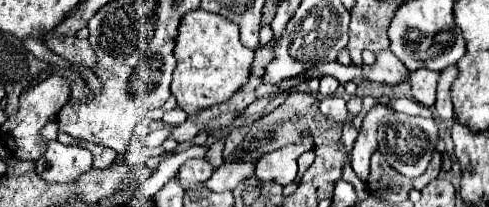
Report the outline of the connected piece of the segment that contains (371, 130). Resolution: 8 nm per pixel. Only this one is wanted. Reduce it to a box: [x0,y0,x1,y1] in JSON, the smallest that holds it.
[353,107,395,183]

